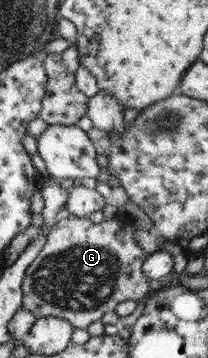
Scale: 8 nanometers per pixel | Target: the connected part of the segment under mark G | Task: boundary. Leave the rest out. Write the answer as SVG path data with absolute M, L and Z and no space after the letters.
M61 217L56 225L51 227L38 255L23 273L21 307L35 318L56 317L66 320L73 328L85 329L107 311L114 311L117 303L126 300L138 301L146 297L150 293L149 279L141 272L140 267L147 253L132 238L132 228L135 227L119 225L114 219L93 223L88 217Z

